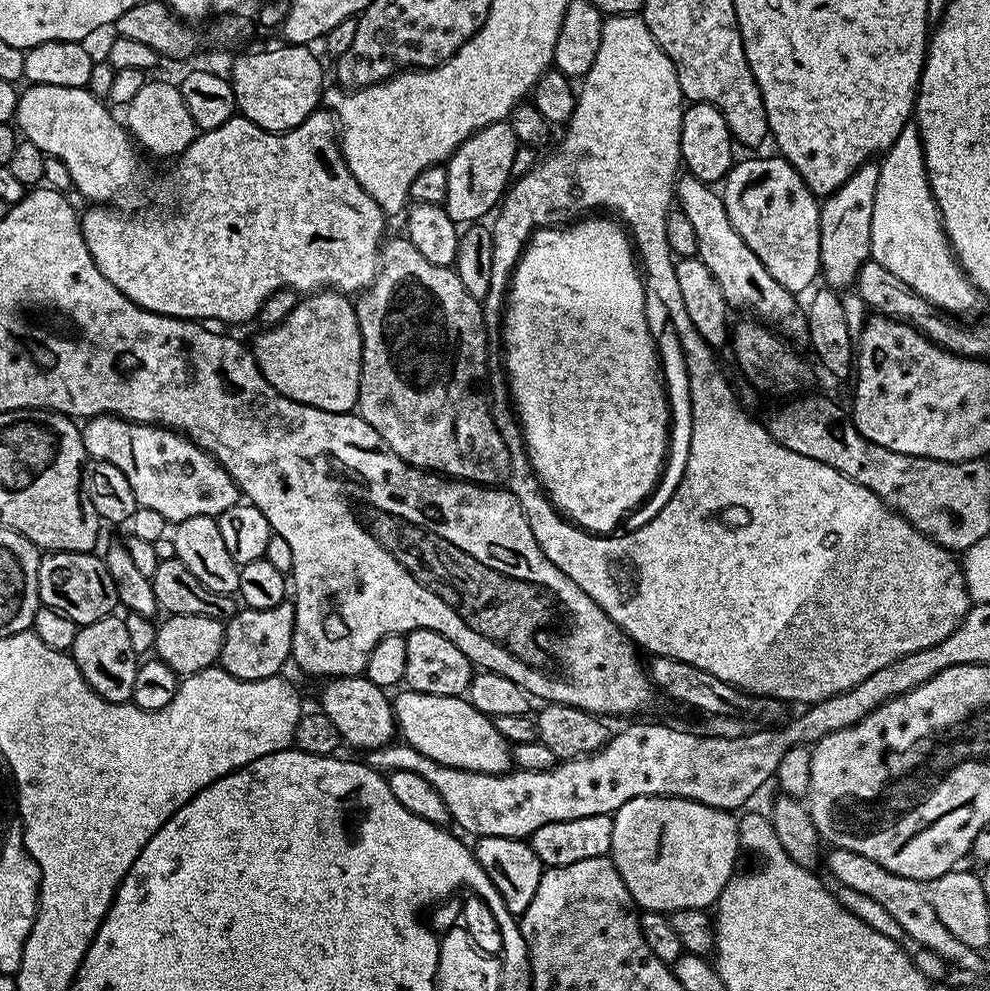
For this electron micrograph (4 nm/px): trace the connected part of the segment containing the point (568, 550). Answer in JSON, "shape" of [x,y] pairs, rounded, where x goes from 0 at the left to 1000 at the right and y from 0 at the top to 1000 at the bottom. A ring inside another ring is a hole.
{"shape":[[[642,14],[636,16],[615,15],[611,19],[608,30],[608,46],[604,46],[604,59],[600,59],[600,67],[596,67],[596,71],[588,78],[587,85],[590,86],[585,86],[582,110],[569,130],[571,133],[570,138],[566,141],[566,146],[564,146],[564,141],[561,148],[553,154],[555,157],[551,161],[548,158],[531,177],[520,179],[516,183],[513,193],[510,194],[508,202],[500,211],[501,223],[496,223],[495,226],[497,243],[499,244],[495,268],[495,293],[491,293],[491,301],[487,304],[494,358],[493,407],[497,410],[499,430],[503,430],[503,438],[507,438],[507,446],[511,446],[515,458],[515,478],[511,485],[511,491],[514,496],[519,498],[519,503],[523,503],[523,511],[527,511],[527,515],[531,519],[531,527],[535,527],[535,535],[539,535],[539,543],[543,547],[547,559],[552,563],[556,563],[556,567],[560,567],[560,571],[564,575],[568,575],[568,579],[572,579],[577,585],[584,587],[584,591],[588,591],[588,595],[592,599],[596,599],[596,603],[600,603],[600,607],[604,607],[606,615],[634,641],[634,645],[649,655],[652,659],[655,657],[655,660],[659,662],[685,664],[685,668],[697,668],[697,672],[705,672],[705,676],[713,676],[713,680],[721,680],[721,684],[729,684],[729,688],[756,698],[758,701],[780,703],[789,708],[805,706],[808,712],[825,710],[842,700],[851,700],[855,696],[867,692],[867,688],[879,684],[879,680],[891,676],[891,672],[899,672],[899,668],[903,668],[915,660],[923,660],[927,656],[952,648],[952,644],[956,644],[962,639],[963,633],[970,629],[971,619],[969,617],[962,618],[962,609],[975,608],[974,610],[977,610],[980,605],[971,566],[957,553],[947,551],[939,543],[932,541],[926,533],[919,531],[919,527],[915,527],[915,523],[911,523],[900,513],[895,512],[891,503],[887,503],[887,498],[883,498],[879,494],[875,494],[875,490],[855,482],[855,478],[842,474],[842,470],[834,470],[834,466],[822,466],[822,462],[814,462],[814,458],[802,458],[802,454],[794,454],[794,450],[785,446],[769,425],[767,428],[766,425],[759,424],[752,417],[751,410],[743,405],[743,396],[739,393],[738,385],[731,380],[726,365],[723,364],[724,356],[705,337],[701,326],[697,325],[696,318],[691,319],[693,309],[690,308],[688,292],[685,290],[682,275],[684,263],[677,252],[677,244],[673,244],[673,220],[676,214],[680,213],[683,183],[689,174],[687,136],[689,135],[689,119],[691,118],[693,102],[685,87],[685,75],[681,71],[681,63],[677,63],[677,59],[673,59],[669,46],[665,46],[665,42],[661,42],[661,34],[657,34],[651,19]],[[558,206],[570,206],[570,210],[585,210],[588,216],[593,215],[596,210],[619,210],[623,214],[621,217],[629,223],[636,235],[636,241],[644,255],[645,265],[648,267],[649,277],[658,279],[659,291],[667,291],[667,299],[671,299],[671,303],[675,303],[675,307],[679,307],[679,323],[683,323],[685,344],[691,346],[691,353],[694,356],[693,379],[696,382],[698,433],[696,462],[693,463],[692,477],[689,478],[689,484],[685,487],[685,492],[681,494],[677,505],[673,507],[673,511],[670,511],[669,515],[666,515],[657,527],[653,527],[647,534],[630,537],[625,539],[626,541],[622,541],[623,539],[599,539],[575,527],[547,495],[545,483],[541,481],[541,476],[537,473],[537,463],[533,460],[533,451],[529,449],[529,437],[525,435],[525,426],[513,390],[511,367],[506,362],[509,359],[507,328],[517,275],[521,272],[525,257],[529,255],[534,242],[537,241],[538,234],[549,229],[545,222],[549,222],[549,218],[554,218],[554,210],[558,210]]]}

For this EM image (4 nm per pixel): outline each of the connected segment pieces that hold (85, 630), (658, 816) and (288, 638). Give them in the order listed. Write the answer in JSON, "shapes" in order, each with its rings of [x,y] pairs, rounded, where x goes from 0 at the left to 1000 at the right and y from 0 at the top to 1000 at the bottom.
{"shapes":[[[[121,620],[104,622],[95,628],[78,633],[75,652],[71,655],[73,667],[79,672],[83,684],[105,706],[128,710],[133,705],[139,661],[131,652],[126,623]]],[[[649,803],[648,805],[640,805],[636,809],[632,809],[632,813],[625,815],[618,823],[618,832],[620,834],[620,842],[618,843],[616,866],[622,871],[624,882],[628,886],[628,890],[632,890],[632,898],[636,898],[638,908],[642,911],[643,917],[672,922],[693,918],[694,916],[718,917],[723,909],[727,907],[729,898],[734,896],[735,889],[740,886],[741,881],[744,879],[742,877],[743,863],[748,863],[749,860],[747,843],[745,842],[745,827],[738,818],[730,815],[718,815],[700,807],[677,805],[676,803]]],[[[288,607],[277,612],[273,616],[257,616],[246,612],[239,617],[233,626],[226,630],[226,647],[224,648],[221,663],[221,673],[228,676],[228,680],[236,680],[236,684],[245,686],[264,686],[274,682],[284,681],[283,673],[292,669],[295,660],[295,645],[297,644],[298,613]]]]}

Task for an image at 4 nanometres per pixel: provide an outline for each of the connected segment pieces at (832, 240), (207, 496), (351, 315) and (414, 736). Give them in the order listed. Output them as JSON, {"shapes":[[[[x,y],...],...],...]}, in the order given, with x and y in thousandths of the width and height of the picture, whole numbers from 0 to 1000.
{"shapes":[[[[885,163],[865,170],[846,192],[831,199],[828,208],[828,272],[830,283],[841,293],[860,292],[868,273],[879,262],[879,224],[883,224],[883,196],[887,194],[889,166]]],[[[95,420],[92,421],[84,429],[83,439],[85,441],[85,455],[92,463],[102,464],[103,466],[111,466],[115,470],[119,470],[119,474],[123,474],[123,478],[127,478],[127,486],[131,486],[131,494],[135,494],[135,503],[138,510],[143,513],[157,515],[159,519],[164,519],[164,523],[169,525],[171,530],[177,531],[183,529],[188,523],[200,523],[201,521],[217,521],[220,522],[228,515],[232,515],[232,511],[243,508],[244,497],[242,491],[232,483],[227,472],[222,471],[222,468],[216,460],[210,459],[204,455],[195,444],[191,444],[189,439],[183,438],[173,432],[165,431],[161,428],[136,428],[133,424],[124,424],[122,420]]],[[[320,293],[304,303],[307,304],[284,327],[265,336],[257,346],[263,376],[277,394],[297,406],[330,416],[356,416],[364,402],[364,330],[357,304],[338,293]]],[[[408,696],[404,703],[399,703],[398,717],[407,750],[446,773],[487,781],[504,781],[518,774],[517,756],[508,743],[501,741],[500,726],[472,709],[469,702],[427,702]]]]}

